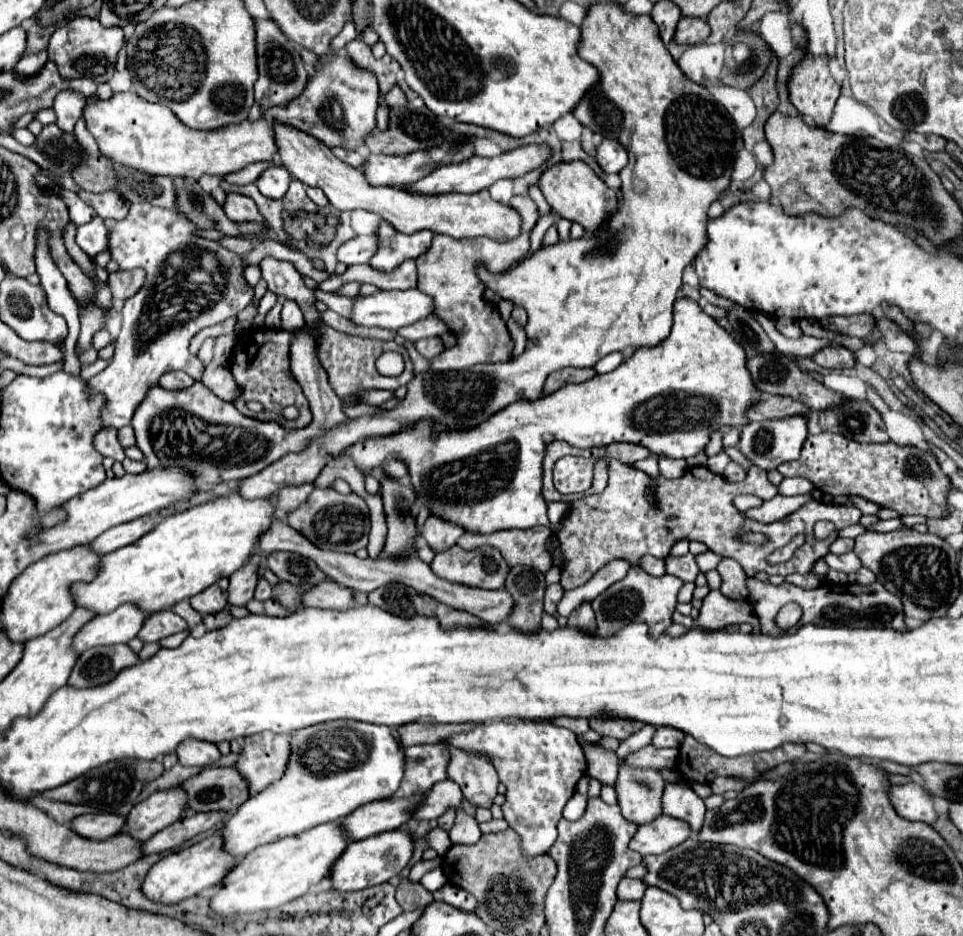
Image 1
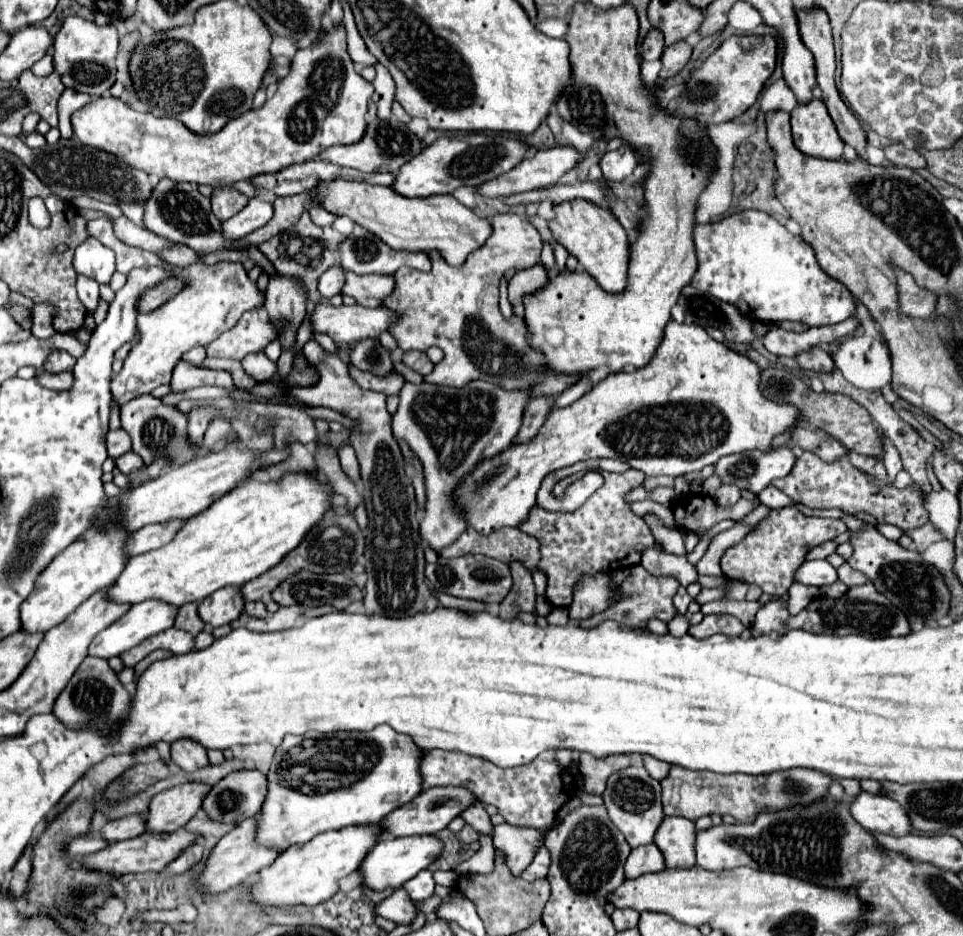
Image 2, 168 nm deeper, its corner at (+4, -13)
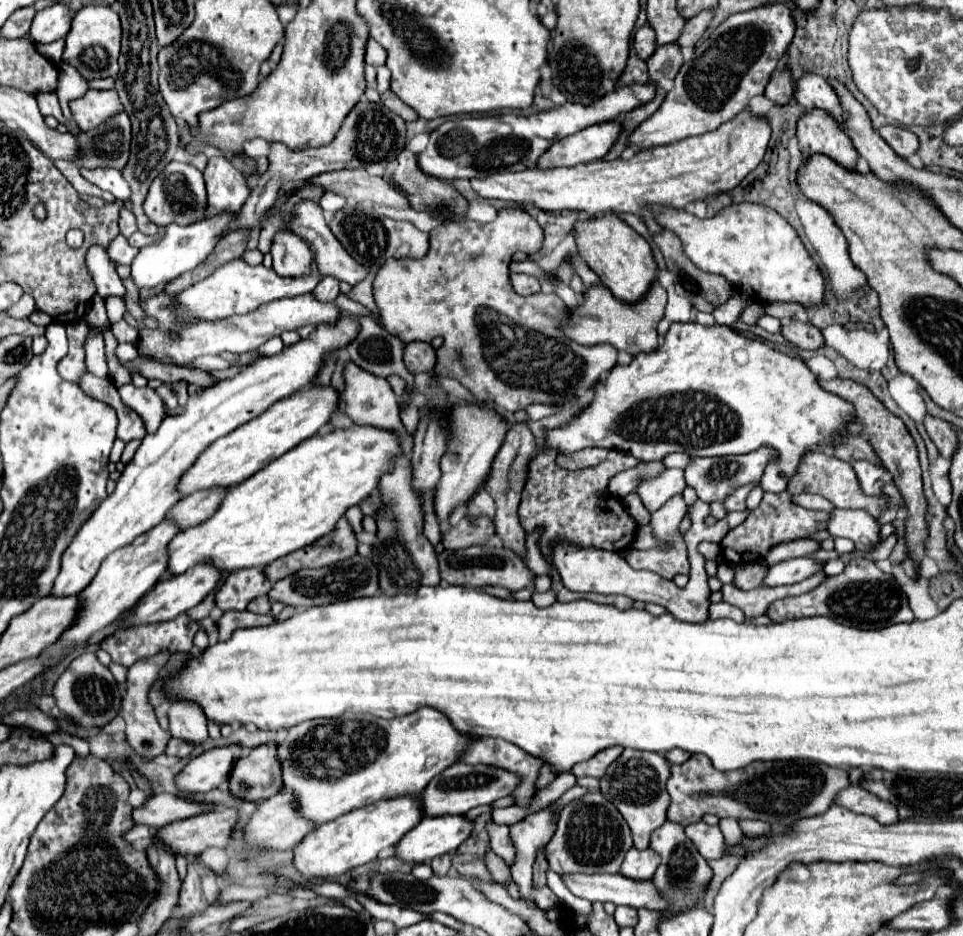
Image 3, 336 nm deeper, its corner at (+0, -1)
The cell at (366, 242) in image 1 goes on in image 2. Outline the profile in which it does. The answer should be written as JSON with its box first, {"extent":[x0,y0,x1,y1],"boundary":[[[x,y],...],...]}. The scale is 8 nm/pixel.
{"extent":[319,263,345,299],"boundary":[[[337,263],[337,265],[329,267],[329,269],[321,275],[321,279],[319,279],[319,293],[321,293],[325,299],[329,299],[329,297],[333,297],[333,295],[337,295],[337,293],[341,291],[343,283],[345,283],[345,269]]]}

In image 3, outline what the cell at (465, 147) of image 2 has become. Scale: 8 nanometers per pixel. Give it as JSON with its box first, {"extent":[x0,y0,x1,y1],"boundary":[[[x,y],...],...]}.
{"extent":[419,83,657,179],"boundary":[[[633,83],[627,87],[617,85],[615,91],[597,99],[597,103],[565,103],[549,111],[525,115],[487,115],[487,117],[459,117],[455,121],[445,121],[439,129],[431,133],[431,145],[419,155],[419,167],[423,173],[439,179],[471,179],[493,175],[499,171],[523,171],[537,165],[537,159],[549,149],[557,139],[573,135],[589,125],[605,123],[615,119],[619,113],[629,113],[649,101],[657,93],[655,83]]]}

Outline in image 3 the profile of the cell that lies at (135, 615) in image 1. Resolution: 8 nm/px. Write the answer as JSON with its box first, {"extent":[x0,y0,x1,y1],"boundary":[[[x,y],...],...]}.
{"extent":[127,563,221,627],"boundary":[[[201,563],[201,567],[193,567],[193,571],[185,571],[185,575],[177,575],[177,579],[167,579],[163,583],[157,583],[149,595],[141,599],[141,605],[137,605],[133,611],[133,619],[129,619],[127,627],[135,627],[141,623],[159,623],[159,621],[169,621],[175,619],[179,613],[189,611],[197,603],[201,603],[219,583],[221,571],[217,567],[209,567],[209,563]]]}

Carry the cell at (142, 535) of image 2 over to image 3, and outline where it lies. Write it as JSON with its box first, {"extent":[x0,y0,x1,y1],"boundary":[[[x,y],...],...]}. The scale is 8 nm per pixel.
{"extent":[167,487,225,529],"boundary":[[[213,487],[209,491],[197,491],[193,495],[187,495],[167,513],[167,519],[173,519],[183,529],[205,523],[205,519],[209,519],[209,515],[217,511],[217,505],[221,505],[221,497],[225,497],[225,493],[225,487]]]}

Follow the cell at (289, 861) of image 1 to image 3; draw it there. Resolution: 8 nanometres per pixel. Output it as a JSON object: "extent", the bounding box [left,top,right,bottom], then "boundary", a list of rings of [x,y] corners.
{"extent":[295,795,423,877],"boundary":[[[403,795],[401,799],[391,799],[389,803],[373,803],[373,807],[361,807],[361,811],[349,811],[333,823],[317,825],[297,847],[295,847],[295,867],[305,877],[333,877],[347,873],[353,867],[375,861],[379,851],[395,845],[405,833],[409,833],[423,819],[421,799],[415,795]]]}

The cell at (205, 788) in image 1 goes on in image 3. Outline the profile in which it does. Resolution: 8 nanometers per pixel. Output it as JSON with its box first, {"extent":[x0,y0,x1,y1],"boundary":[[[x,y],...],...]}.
{"extent":[229,743,283,801],"boundary":[[[267,743],[267,745],[253,747],[249,751],[249,755],[241,757],[235,763],[233,775],[229,777],[229,791],[247,801],[263,801],[263,799],[269,799],[275,793],[279,793],[281,783],[283,783],[283,779],[281,779],[281,763],[277,759],[277,743]]]}

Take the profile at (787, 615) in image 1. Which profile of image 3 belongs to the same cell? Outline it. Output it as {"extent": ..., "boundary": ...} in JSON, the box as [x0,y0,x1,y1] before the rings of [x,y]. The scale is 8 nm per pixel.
{"extent":[723,571,825,619],"boundary":[[[817,571],[817,575],[811,575],[809,579],[803,579],[801,583],[795,585],[785,585],[785,587],[757,587],[751,591],[741,591],[735,585],[723,585],[723,601],[739,607],[747,619],[759,617],[767,611],[767,607],[783,597],[789,595],[801,595],[805,591],[811,591],[813,587],[817,587],[817,583],[821,583],[825,577],[823,571]]]}

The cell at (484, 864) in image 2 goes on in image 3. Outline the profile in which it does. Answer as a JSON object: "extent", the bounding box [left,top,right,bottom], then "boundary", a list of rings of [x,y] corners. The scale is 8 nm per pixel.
{"extent":[485,851,511,889],"boundary":[[[487,851],[487,853],[485,853],[485,863],[487,863],[489,871],[493,873],[495,881],[497,881],[503,889],[507,889],[507,885],[511,883],[511,871],[507,869],[507,865],[505,865],[493,851]]]}

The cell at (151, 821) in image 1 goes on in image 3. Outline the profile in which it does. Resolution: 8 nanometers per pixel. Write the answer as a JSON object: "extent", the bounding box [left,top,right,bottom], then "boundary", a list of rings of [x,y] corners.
{"extent":[175,745,243,793],"boundary":[[[241,745],[209,749],[185,765],[185,769],[175,779],[177,787],[185,793],[199,793],[221,787],[227,783],[229,771],[233,769],[233,763],[241,755],[243,755]]]}

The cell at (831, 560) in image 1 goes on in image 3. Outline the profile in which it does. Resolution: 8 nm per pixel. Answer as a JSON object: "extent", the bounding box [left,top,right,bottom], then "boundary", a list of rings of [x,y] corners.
{"extent":[761,557,823,587],"boundary":[[[809,557],[785,559],[785,561],[779,561],[775,565],[769,565],[767,575],[765,575],[761,585],[765,585],[765,587],[793,585],[793,583],[799,583],[799,581],[807,579],[809,575],[813,575],[821,567],[823,567],[823,563],[819,563],[817,559],[809,559]]]}

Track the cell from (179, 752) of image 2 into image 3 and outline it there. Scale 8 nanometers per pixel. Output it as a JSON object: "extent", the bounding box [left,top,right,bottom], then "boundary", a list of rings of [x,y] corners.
{"extent":[169,703,207,743],"boundary":[[[175,703],[169,707],[169,731],[173,737],[201,743],[207,739],[205,713],[195,703]]]}

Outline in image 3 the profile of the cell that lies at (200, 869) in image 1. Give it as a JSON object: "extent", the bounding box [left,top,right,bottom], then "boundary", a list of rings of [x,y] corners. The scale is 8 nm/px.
{"extent":[245,789,315,849],"boundary":[[[287,789],[279,791],[277,795],[265,799],[257,811],[253,813],[247,829],[245,829],[245,839],[253,847],[263,847],[263,849],[291,849],[295,847],[309,831],[315,829],[315,823],[309,823],[299,811],[297,803],[293,803],[293,793]]]}

